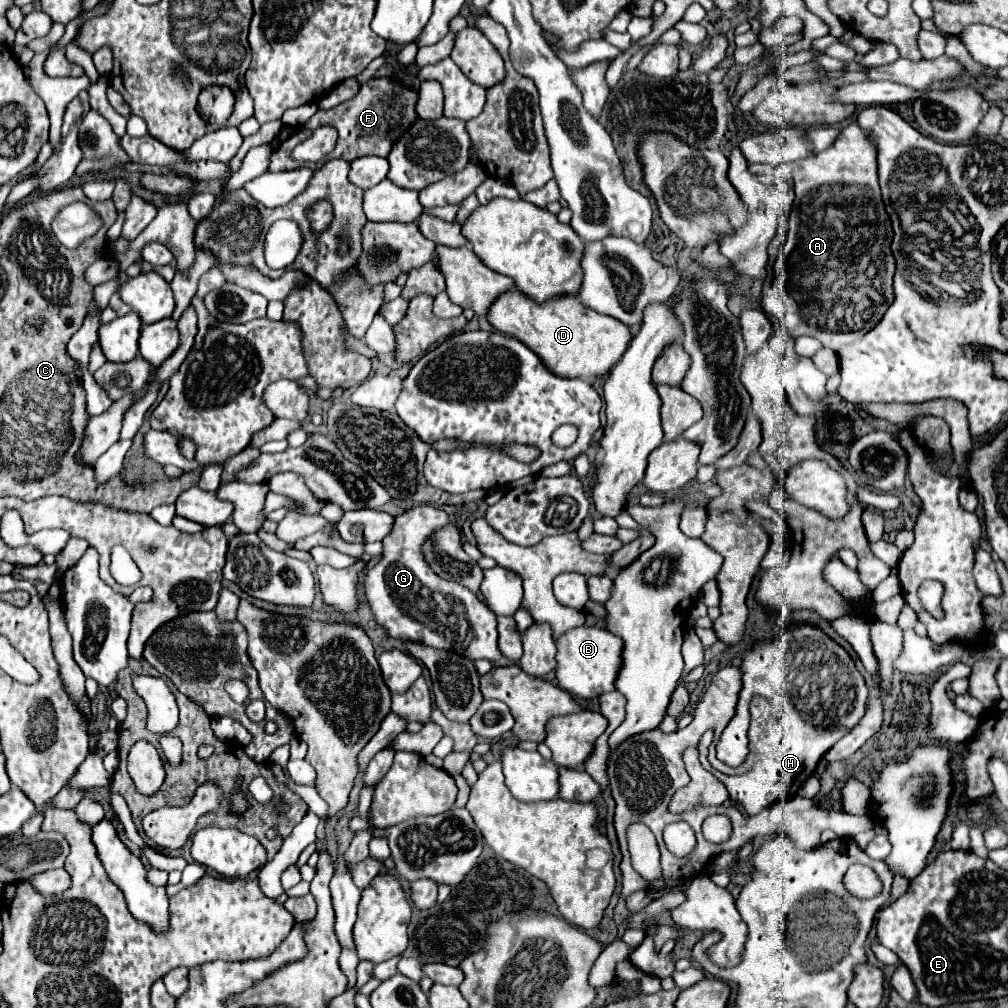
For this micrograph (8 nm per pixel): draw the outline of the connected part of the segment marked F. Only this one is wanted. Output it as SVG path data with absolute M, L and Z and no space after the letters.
M379 78L379 80L369 80L367 84L361 86L361 90L357 92L355 98L351 100L345 100L341 102L339 106L333 106L329 110L319 110L307 124L299 126L295 130L295 134L291 134L287 140L283 140L279 144L279 148L271 154L269 158L269 172L281 172L281 170L295 170L295 168L301 168L301 166L309 166L313 170L321 168L325 162L319 160L317 164L315 162L297 162L297 160L291 160L291 150L309 138L309 132L313 132L313 128L319 128L321 124L329 124L333 128L337 128L339 132L339 140L335 144L335 150L325 156L327 160L335 160L335 158L343 158L347 162L355 160L355 158L361 158L361 156L369 156L369 154L375 154L375 156L387 156L391 146L397 142L397 138L407 132L411 128L411 124L417 120L417 112L415 112L415 102L417 102L417 92L407 88L407 86L401 86L397 82L393 82L391 78Z

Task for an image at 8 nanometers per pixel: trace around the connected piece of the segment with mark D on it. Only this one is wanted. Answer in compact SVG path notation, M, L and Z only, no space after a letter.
M519 290L505 292L489 308L487 320L499 332L509 334L527 344L543 364L561 378L595 378L607 376L609 370L621 360L629 346L629 328L605 314L583 306L577 296L557 296L537 304Z

